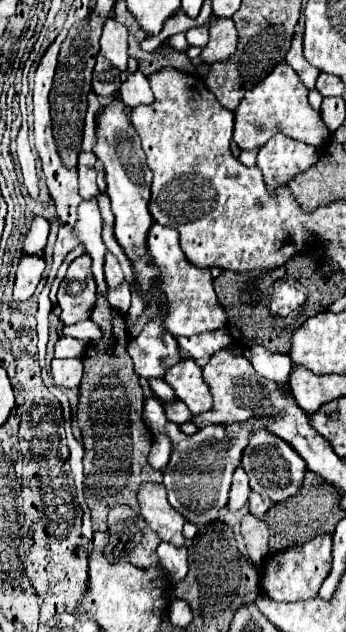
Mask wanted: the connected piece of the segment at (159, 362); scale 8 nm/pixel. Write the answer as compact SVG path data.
M160 319L148 323L142 333L128 343L128 355L134 361L134 371L148 377L164 377L166 369L182 359L176 339L160 327Z

